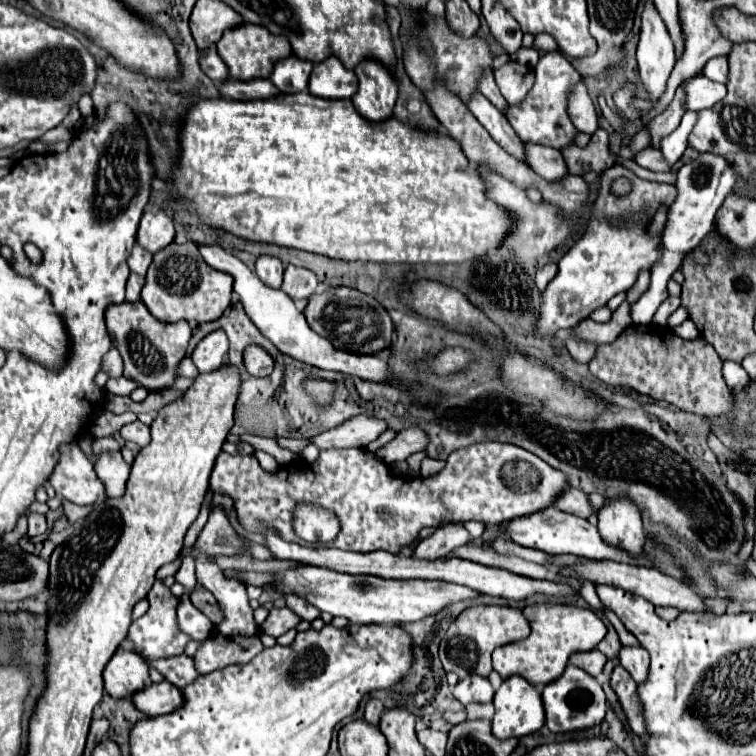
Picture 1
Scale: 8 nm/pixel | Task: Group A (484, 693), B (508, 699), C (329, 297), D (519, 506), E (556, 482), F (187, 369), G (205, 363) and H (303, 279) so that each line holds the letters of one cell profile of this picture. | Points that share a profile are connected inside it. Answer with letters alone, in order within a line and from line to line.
A
B
C
D E
F
G
H

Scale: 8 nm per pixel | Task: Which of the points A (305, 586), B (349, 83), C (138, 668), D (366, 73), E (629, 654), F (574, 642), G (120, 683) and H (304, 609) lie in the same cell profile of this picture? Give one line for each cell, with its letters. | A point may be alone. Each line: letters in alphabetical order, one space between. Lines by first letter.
A
B
C G
D
E
F
H

